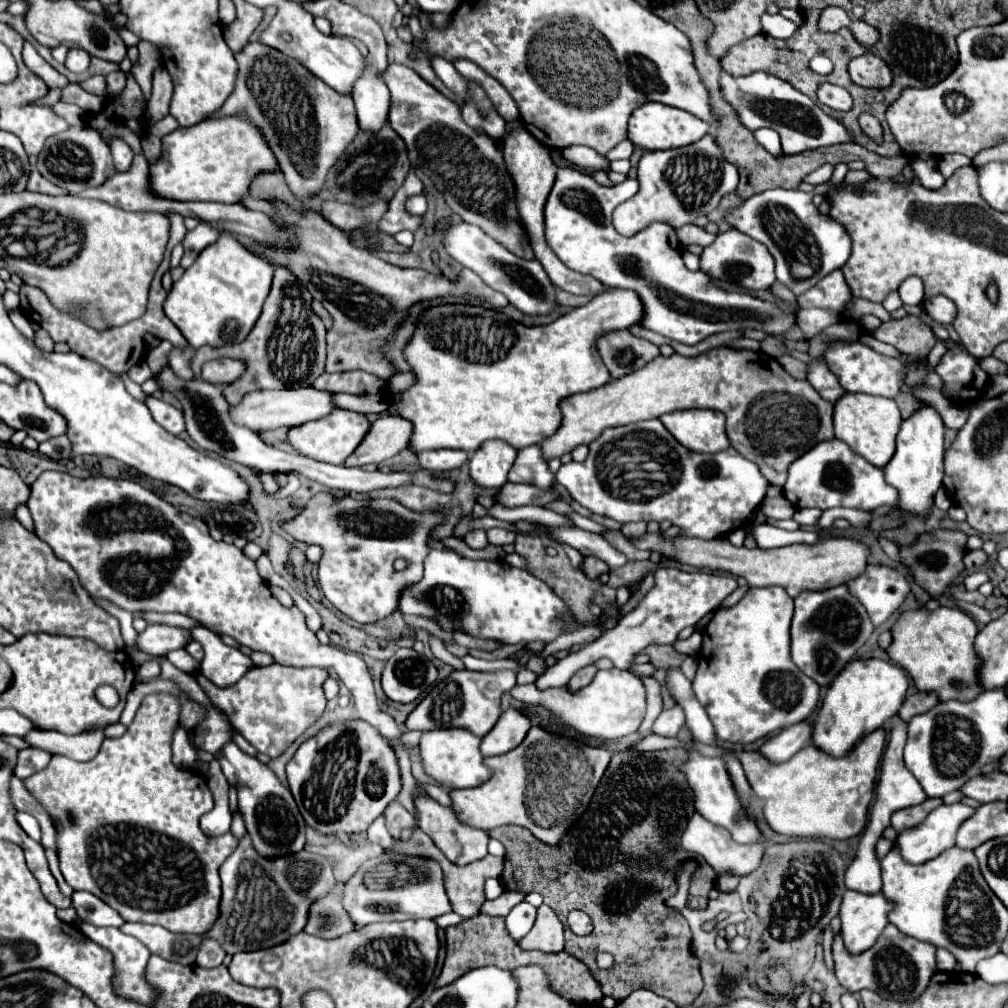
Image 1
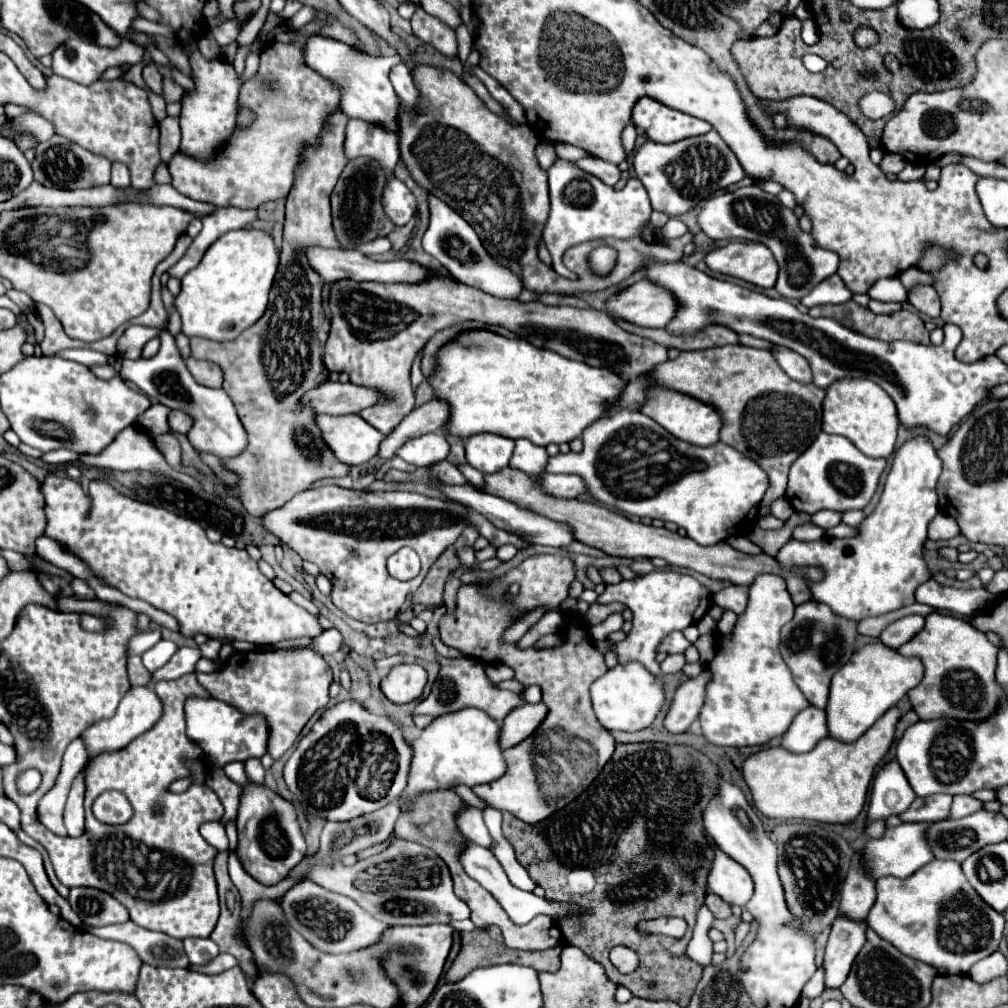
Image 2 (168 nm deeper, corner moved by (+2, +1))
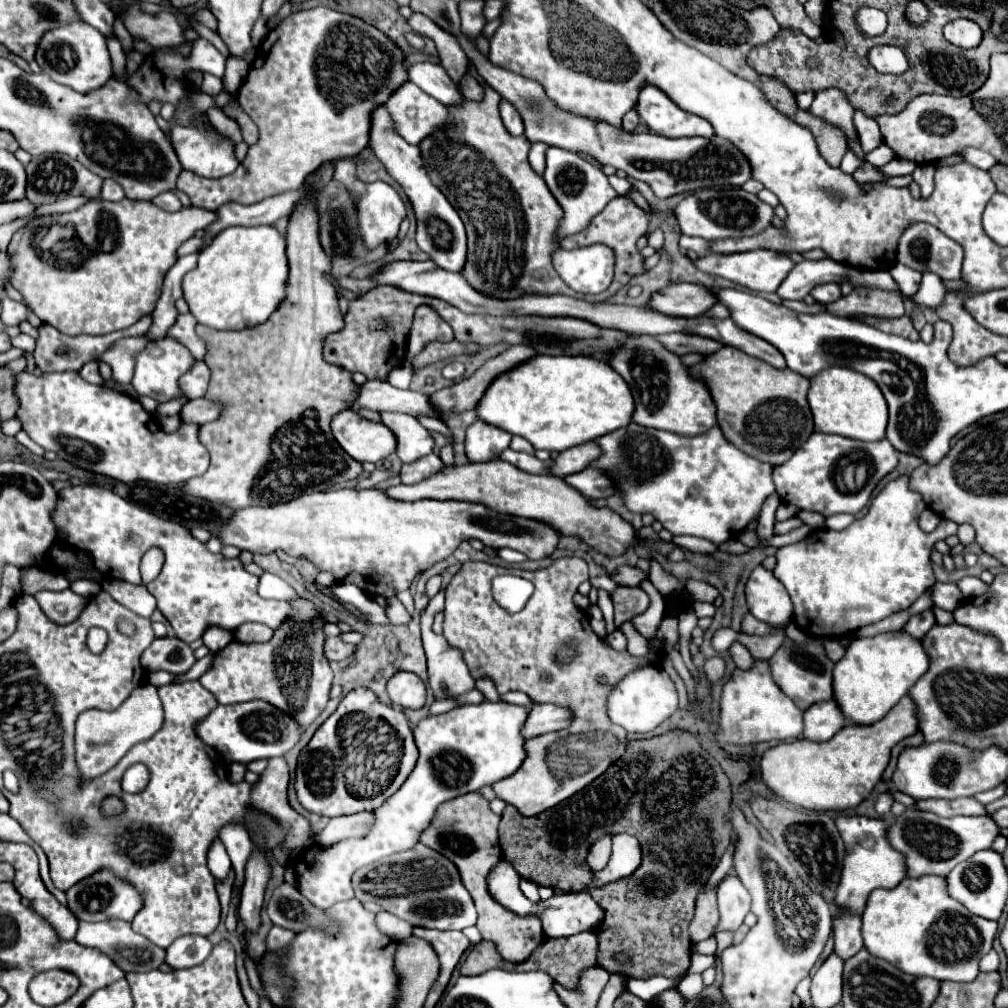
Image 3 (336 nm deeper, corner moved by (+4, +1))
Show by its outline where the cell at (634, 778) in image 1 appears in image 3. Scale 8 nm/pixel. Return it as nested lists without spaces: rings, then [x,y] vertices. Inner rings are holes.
[[[672,730],[648,740],[628,742],[624,756],[616,760],[602,776],[598,776],[576,796],[560,802],[558,806],[538,816],[526,818],[514,806],[506,806],[502,812],[498,836],[504,858],[516,868],[520,876],[532,878],[538,886],[558,888],[562,892],[580,892],[580,888],[588,888],[588,884],[592,884],[592,870],[586,864],[586,856],[592,842],[600,840],[606,834],[612,836],[620,832],[636,836],[644,850],[642,866],[632,876],[616,880],[614,884],[606,884],[604,890],[592,888],[594,900],[600,904],[600,908],[606,910],[606,920],[596,928],[598,966],[626,980],[650,976],[666,976],[676,980],[684,976],[690,968],[692,942],[688,938],[688,924],[694,916],[696,896],[730,844],[726,826],[728,810],[730,782],[718,760],[712,758],[690,732]],[[674,924],[682,926],[680,940],[672,936]],[[620,950],[630,954],[632,964],[624,966],[612,960],[612,954]]]

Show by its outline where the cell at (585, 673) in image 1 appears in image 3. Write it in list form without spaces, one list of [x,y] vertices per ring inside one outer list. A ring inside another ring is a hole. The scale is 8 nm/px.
[[[564,556],[540,570],[466,562],[446,586],[444,638],[452,648],[462,650],[472,676],[490,676],[500,696],[508,690],[520,690],[526,692],[533,703],[558,704],[572,712],[572,724],[568,728],[530,738],[524,744],[528,752],[524,764],[512,776],[492,786],[496,796],[512,804],[522,816],[536,816],[574,796],[624,754],[626,730],[608,720],[604,708],[606,696],[624,674],[640,664],[652,664],[648,658],[634,658],[628,652],[616,652],[604,646],[594,634],[588,614],[572,602],[572,594],[584,580],[588,580],[586,560]],[[498,574],[514,574],[534,582],[534,594],[520,612],[508,614],[494,600],[492,578]],[[570,644],[574,644],[576,652],[574,662],[556,662],[554,654]],[[598,678],[606,678],[608,684],[600,684]]]

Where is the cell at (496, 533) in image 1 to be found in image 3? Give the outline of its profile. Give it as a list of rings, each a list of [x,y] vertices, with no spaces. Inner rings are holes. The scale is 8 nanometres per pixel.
[[[348,488],[348,490],[304,494],[304,496],[298,496],[296,500],[268,506],[268,508],[250,506],[244,510],[236,510],[232,520],[220,528],[218,538],[224,544],[232,544],[232,546],[238,546],[240,550],[250,550],[260,554],[270,554],[280,548],[288,556],[306,558],[318,570],[332,572],[336,578],[336,584],[356,584],[368,596],[394,598],[400,592],[408,590],[420,572],[424,572],[426,568],[434,566],[440,560],[446,560],[462,540],[478,538],[486,546],[492,546],[496,550],[508,546],[526,554],[530,560],[540,560],[544,556],[550,556],[556,550],[560,534],[542,522],[500,514],[496,510],[490,510],[484,504],[458,502],[458,500],[406,502],[406,500],[390,498],[384,490],[378,490],[378,488],[370,488],[370,490]]]

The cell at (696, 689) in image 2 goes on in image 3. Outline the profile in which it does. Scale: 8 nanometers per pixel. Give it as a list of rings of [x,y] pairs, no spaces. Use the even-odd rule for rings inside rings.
[[[722,656],[708,658],[706,664],[704,664],[704,678],[706,678],[710,684],[716,684],[716,682],[724,676],[724,670],[726,670],[726,662],[724,662]]]

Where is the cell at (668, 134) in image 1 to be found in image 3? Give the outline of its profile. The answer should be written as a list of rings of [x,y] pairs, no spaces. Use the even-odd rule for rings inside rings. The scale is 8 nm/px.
[[[654,86],[642,88],[638,104],[636,104],[636,112],[640,120],[644,120],[646,126],[660,136],[712,138],[714,134],[712,124],[708,120],[680,110],[662,90]]]

